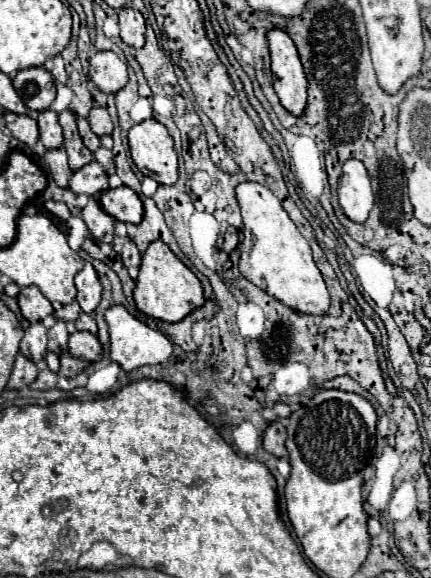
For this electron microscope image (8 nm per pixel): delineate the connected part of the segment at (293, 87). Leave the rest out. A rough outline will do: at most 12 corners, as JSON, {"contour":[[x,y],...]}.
{"contour":[[280,29],[268,31],[274,91],[300,117],[308,79],[296,45]]}

